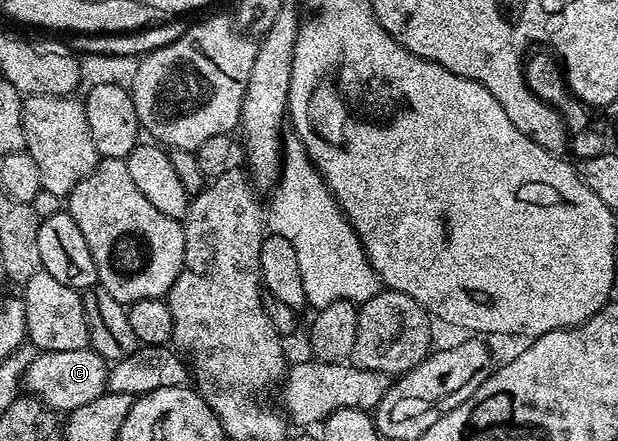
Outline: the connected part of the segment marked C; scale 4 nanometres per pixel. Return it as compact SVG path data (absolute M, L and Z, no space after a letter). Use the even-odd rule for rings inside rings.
M90 347L79 351L38 352L31 367L27 367L23 389L54 411L68 411L91 403L91 399L99 399L99 395L106 393L108 383L109 365Z

